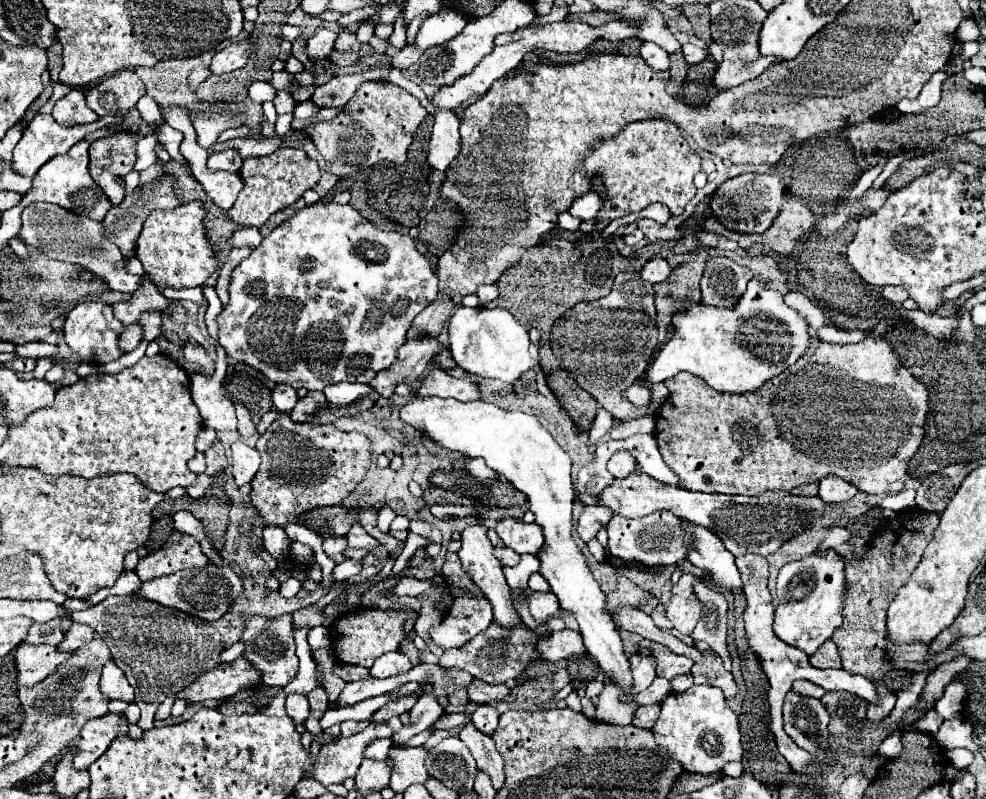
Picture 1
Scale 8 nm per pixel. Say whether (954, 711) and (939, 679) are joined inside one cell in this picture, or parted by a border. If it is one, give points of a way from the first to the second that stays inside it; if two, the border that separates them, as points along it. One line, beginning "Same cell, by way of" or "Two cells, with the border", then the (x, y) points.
Two cells, with the border (935, 708), (935, 703), (943, 697), (947, 685), (957, 677)

